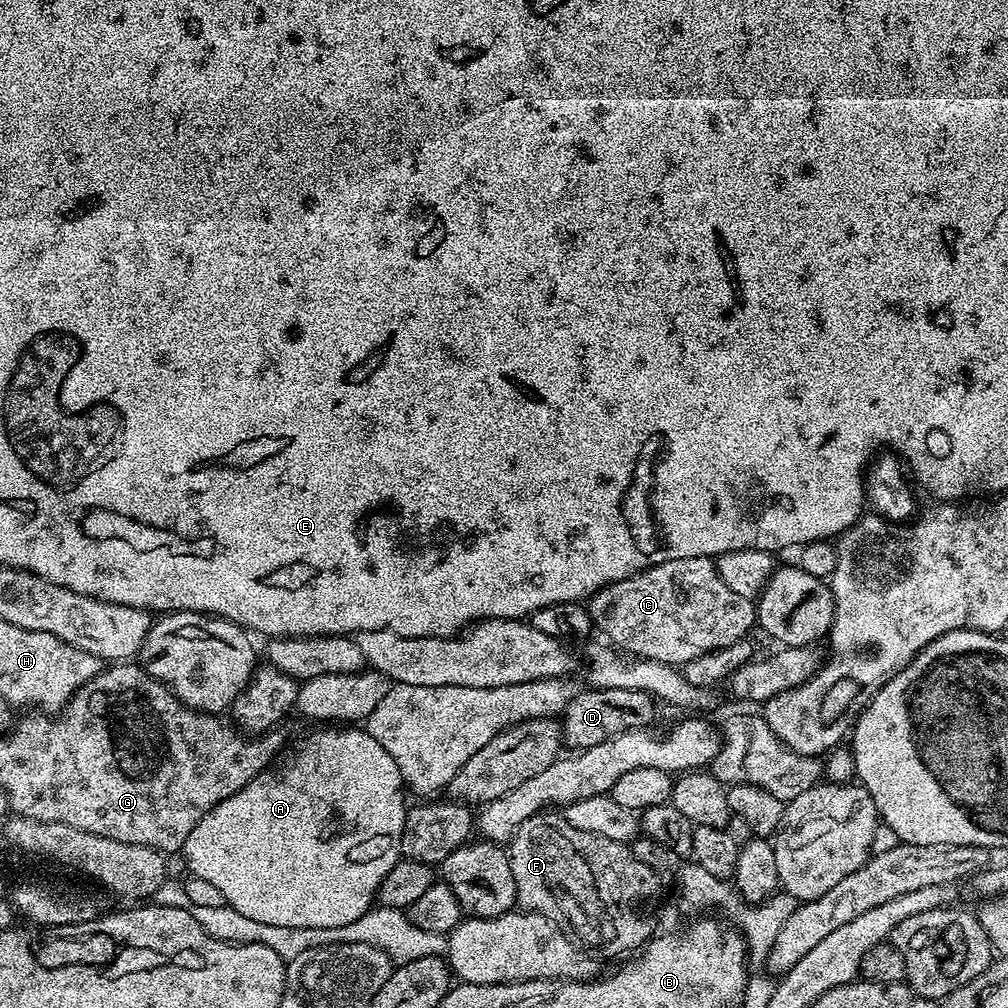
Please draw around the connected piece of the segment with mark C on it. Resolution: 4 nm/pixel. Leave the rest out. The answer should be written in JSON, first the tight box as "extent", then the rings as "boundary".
{"extent":[586,556,757,666],"boundary":[[[707,556],[654,564],[630,578],[607,584],[591,596],[586,607],[592,615],[593,625],[608,635],[609,645],[632,658],[673,666],[683,666],[702,654],[734,646],[734,642],[745,639],[748,631],[757,627],[755,603],[730,590],[716,569],[716,560]]]}

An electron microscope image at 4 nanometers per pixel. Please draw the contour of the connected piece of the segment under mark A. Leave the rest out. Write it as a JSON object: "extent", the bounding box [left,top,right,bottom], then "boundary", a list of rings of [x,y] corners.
{"extent":[182,726,410,928],"boundary":[[[324,726],[321,728],[324,728],[321,732],[312,732],[309,736],[302,737],[292,749],[289,747],[275,763],[269,766],[264,772],[259,772],[249,784],[242,786],[242,790],[238,790],[238,794],[230,794],[230,798],[218,802],[218,806],[214,806],[214,810],[210,810],[210,814],[206,814],[202,818],[202,822],[198,822],[198,826],[194,826],[194,830],[190,830],[190,838],[186,838],[182,849],[182,857],[184,856],[185,862],[188,863],[189,873],[191,873],[192,876],[202,878],[202,882],[210,882],[216,889],[222,890],[222,898],[225,904],[234,910],[238,910],[238,914],[243,914],[245,918],[254,918],[254,922],[262,922],[266,926],[294,926],[295,928],[337,928],[338,926],[350,926],[350,922],[358,922],[358,918],[362,918],[362,914],[366,914],[368,909],[373,907],[376,899],[376,891],[382,882],[382,878],[386,878],[386,874],[390,874],[392,867],[402,859],[400,843],[402,842],[402,834],[406,826],[406,818],[408,817],[410,804],[409,801],[404,801],[406,787],[396,761],[382,748],[381,743],[376,741],[363,727]]]}

